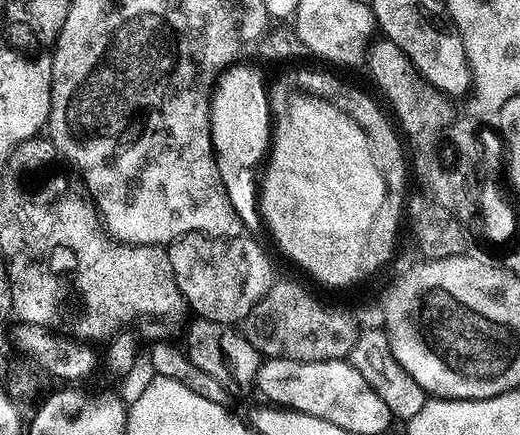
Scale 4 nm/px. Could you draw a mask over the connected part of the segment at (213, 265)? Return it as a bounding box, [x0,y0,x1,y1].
[168,234,275,324]

